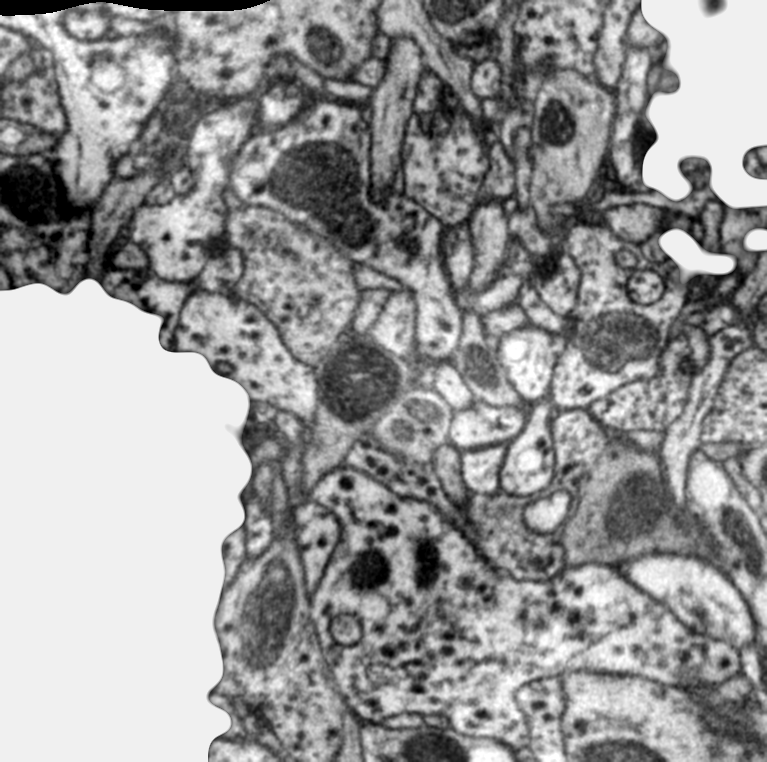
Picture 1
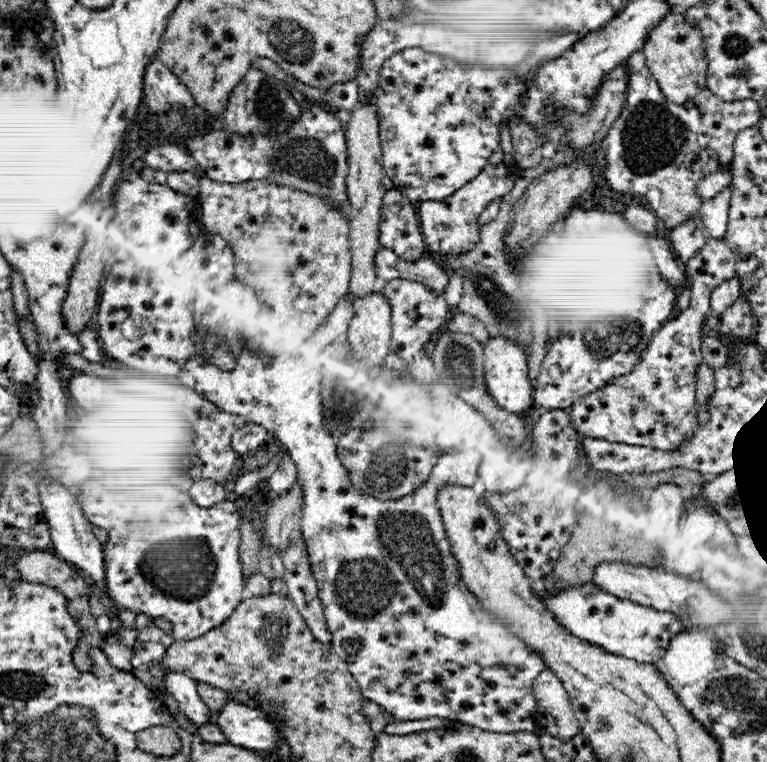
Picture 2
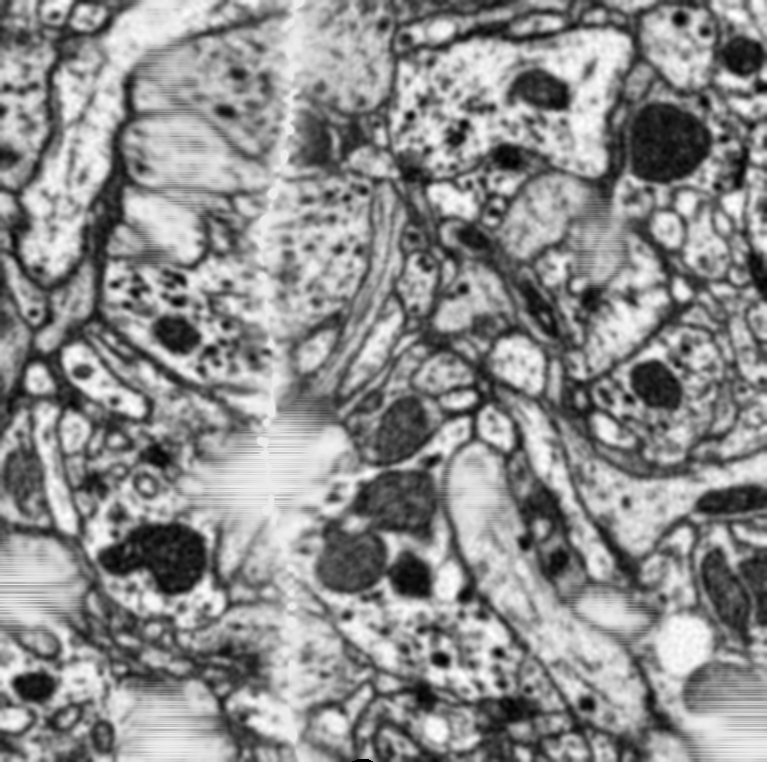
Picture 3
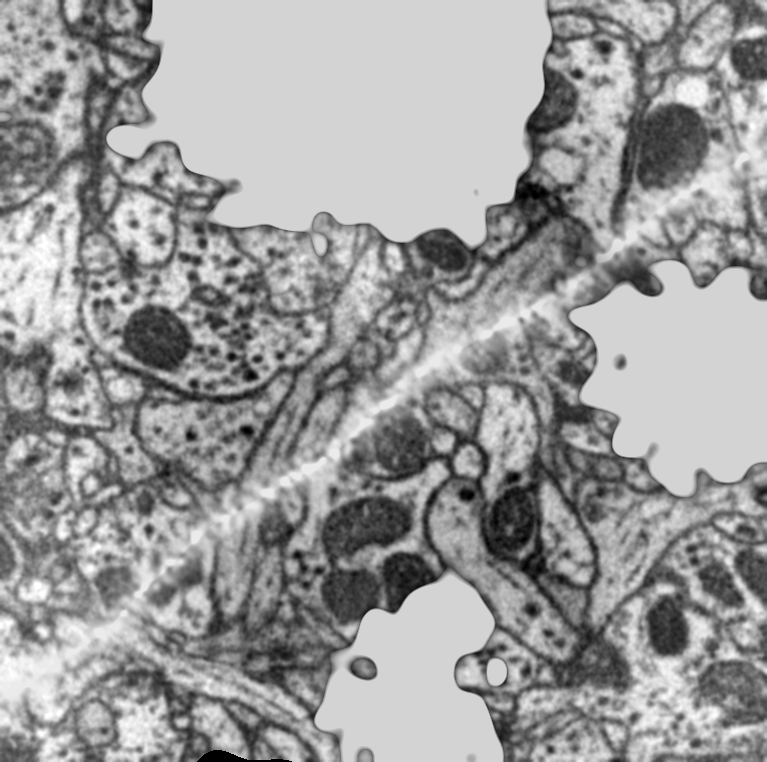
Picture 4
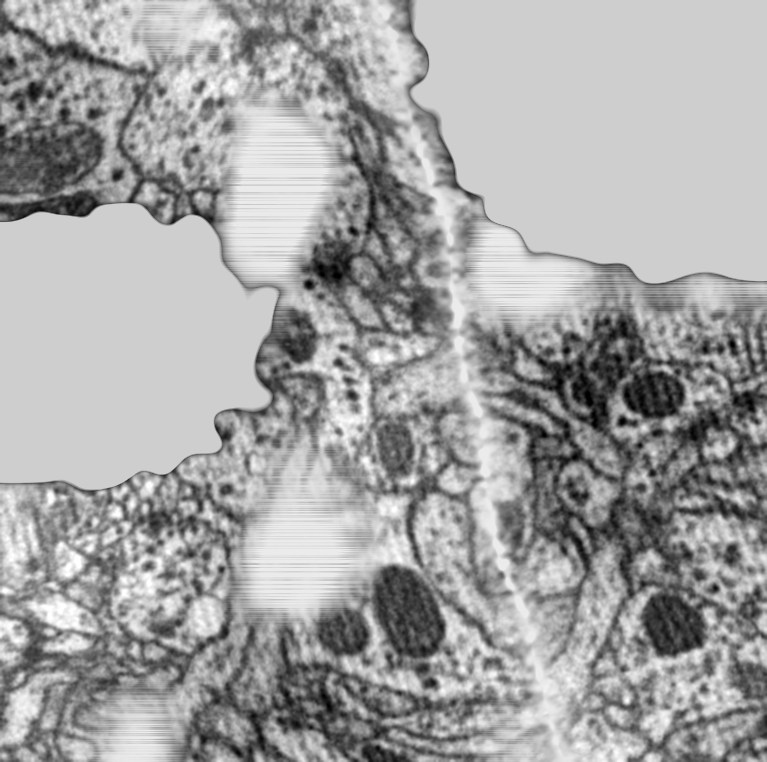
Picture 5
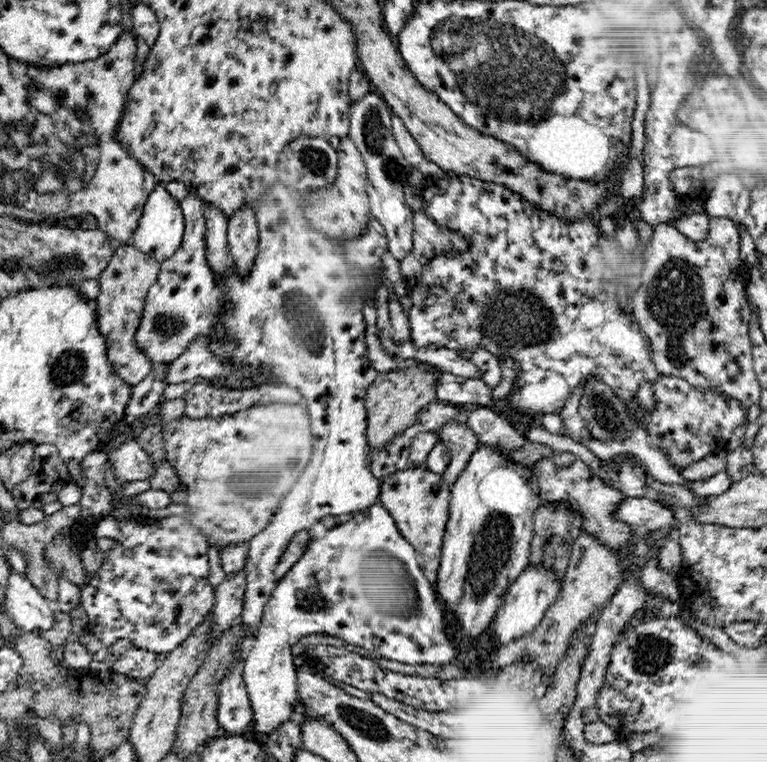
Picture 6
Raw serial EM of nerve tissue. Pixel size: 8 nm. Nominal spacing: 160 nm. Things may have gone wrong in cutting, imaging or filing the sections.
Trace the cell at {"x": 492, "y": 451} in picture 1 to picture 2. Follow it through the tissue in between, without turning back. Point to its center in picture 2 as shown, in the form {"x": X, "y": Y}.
{"x": 386, "y": 574}

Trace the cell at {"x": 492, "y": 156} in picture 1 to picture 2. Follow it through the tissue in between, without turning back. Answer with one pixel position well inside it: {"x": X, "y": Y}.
{"x": 452, "y": 227}

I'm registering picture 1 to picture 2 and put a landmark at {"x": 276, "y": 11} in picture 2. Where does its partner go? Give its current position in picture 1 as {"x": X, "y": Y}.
{"x": 313, "y": 19}

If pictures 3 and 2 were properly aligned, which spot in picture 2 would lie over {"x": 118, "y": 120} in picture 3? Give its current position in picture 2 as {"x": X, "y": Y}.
{"x": 123, "y": 104}

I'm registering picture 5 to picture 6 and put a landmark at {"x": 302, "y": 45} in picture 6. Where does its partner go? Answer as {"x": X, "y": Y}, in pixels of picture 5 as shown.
{"x": 306, "y": 61}

